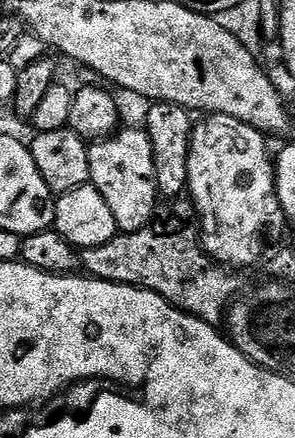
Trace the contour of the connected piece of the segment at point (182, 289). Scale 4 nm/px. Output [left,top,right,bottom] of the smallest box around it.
[81,199,233,327]

